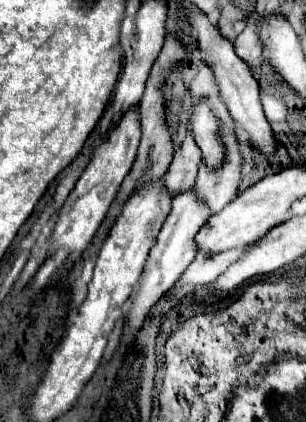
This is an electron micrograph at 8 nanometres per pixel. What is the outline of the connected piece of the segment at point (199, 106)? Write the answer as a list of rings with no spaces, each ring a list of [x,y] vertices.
[[[202,99],[194,101],[194,109],[190,109],[190,129],[208,169],[220,169],[226,161],[226,147],[220,139],[220,121]]]

